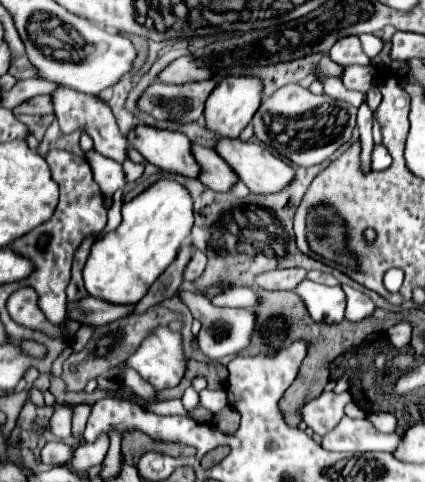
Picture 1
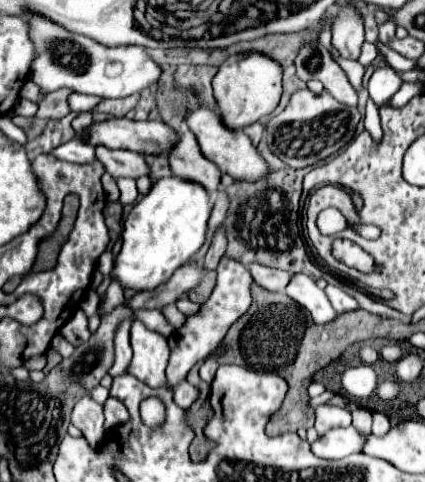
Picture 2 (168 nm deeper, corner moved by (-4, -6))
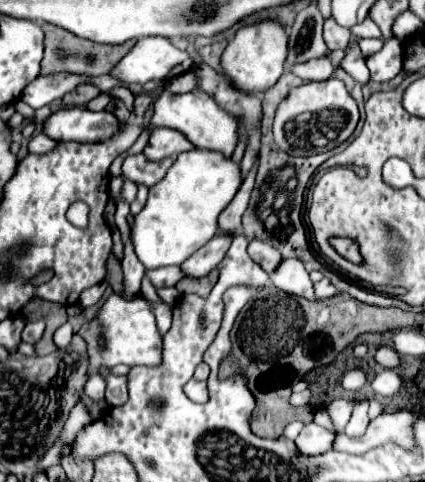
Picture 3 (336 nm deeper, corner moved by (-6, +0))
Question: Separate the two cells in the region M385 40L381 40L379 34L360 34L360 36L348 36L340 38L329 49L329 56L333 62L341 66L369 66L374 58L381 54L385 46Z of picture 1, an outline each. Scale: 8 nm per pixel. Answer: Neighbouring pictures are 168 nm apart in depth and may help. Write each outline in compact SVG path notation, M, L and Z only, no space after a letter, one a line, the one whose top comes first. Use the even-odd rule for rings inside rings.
M360 34L359 40L366 56L368 56L371 60L377 58L379 54L381 54L381 50L385 46L385 40L381 40L379 34Z
M348 36L337 40L336 44L329 49L329 56L333 62L341 66L352 66L352 64L369 66L372 64L372 60L363 52L358 36Z

